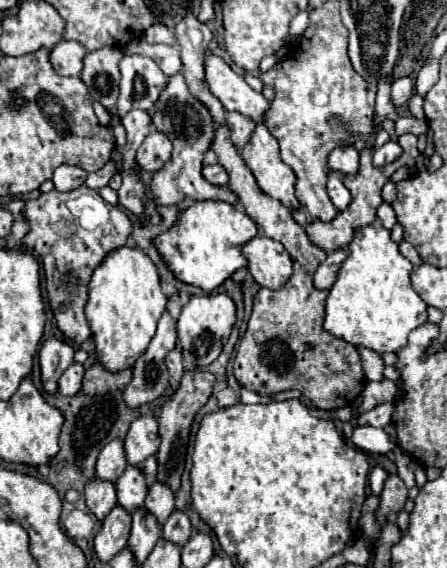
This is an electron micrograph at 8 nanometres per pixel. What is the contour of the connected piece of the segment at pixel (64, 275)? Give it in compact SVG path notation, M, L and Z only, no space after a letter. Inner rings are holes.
M86 186L72 192L52 190L48 194L40 194L36 200L26 202L24 216L30 222L30 232L24 236L24 246L40 254L44 262L46 292L56 324L68 340L82 344L92 336L92 330L84 316L84 306L88 302L88 282L92 278L92 272L96 266L100 266L108 252L126 244L128 236L132 234L132 222L118 206L104 202L96 190L90 190ZM80 194L90 196L90 200L100 200L100 210L96 210L96 204L90 204L90 208L84 210L84 222L74 218L66 206L68 198L78 198Z

